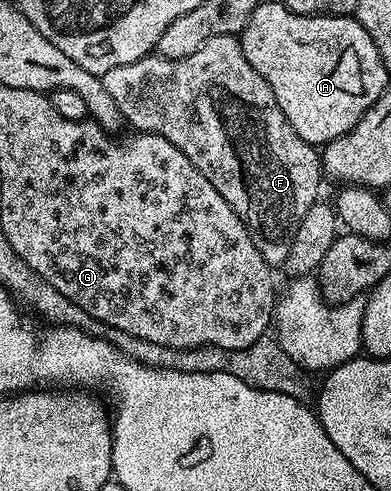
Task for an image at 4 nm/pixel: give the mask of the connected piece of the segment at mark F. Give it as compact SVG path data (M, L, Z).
M218 35L214 39L206 39L206 43L202 43L202 47L194 51L194 55L186 55L186 59L166 59L159 55L149 55L134 63L126 63L122 67L106 71L102 75L102 80L107 94L118 105L123 120L128 125L132 124L133 130L162 135L162 139L170 139L170 143L174 143L174 147L178 147L178 151L182 151L182 155L186 155L186 159L190 159L190 163L194 163L194 167L198 167L198 171L202 171L202 175L206 175L206 179L214 183L214 191L218 191L218 195L222 195L222 199L230 203L240 222L248 228L248 233L258 247L262 259L266 259L266 263L273 267L283 266L286 255L290 255L294 231L298 231L298 223L302 223L302 215L306 215L306 211L310 211L310 207L317 204L319 197L316 196L320 193L320 181L322 182L322 157L317 146L302 139L298 131L290 127L286 115L282 115L282 107L278 107L278 99L274 99L274 91L270 91L270 83L266 83L266 79L262 79L262 75L258 75L258 71L250 67L250 59L246 59L242 51L239 36Z

